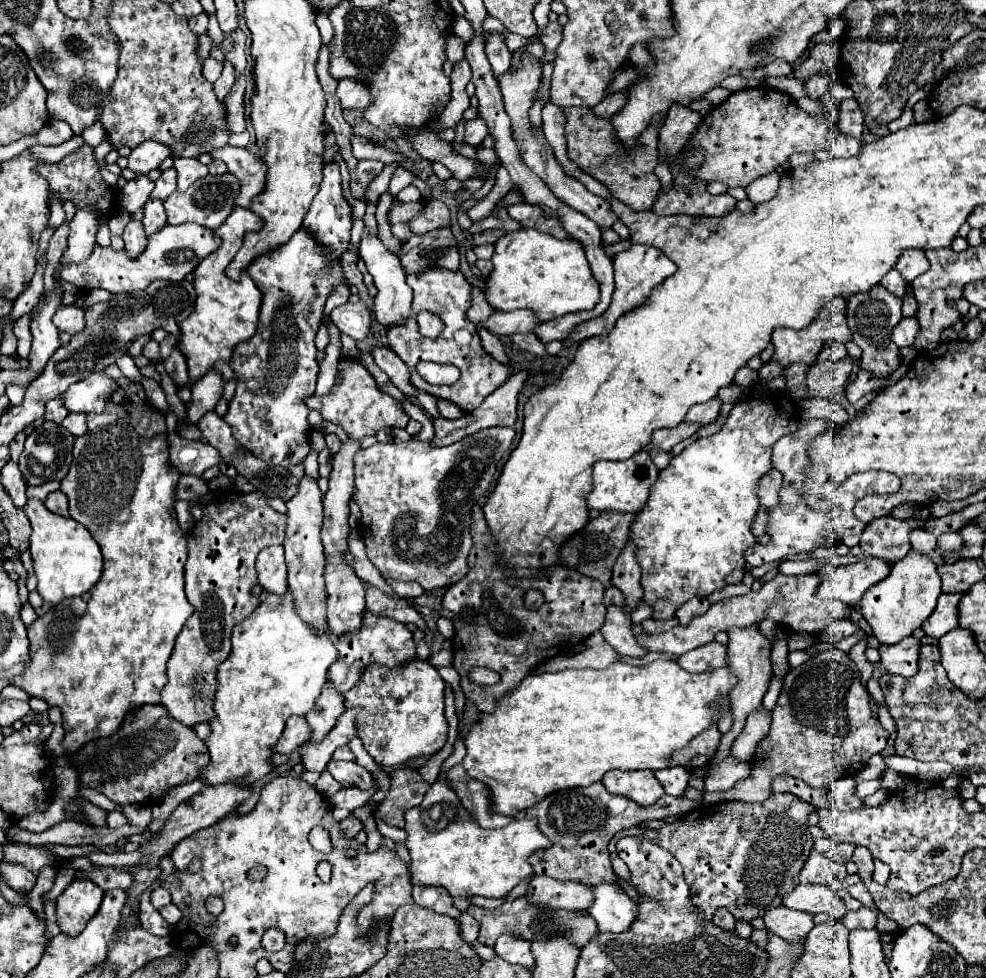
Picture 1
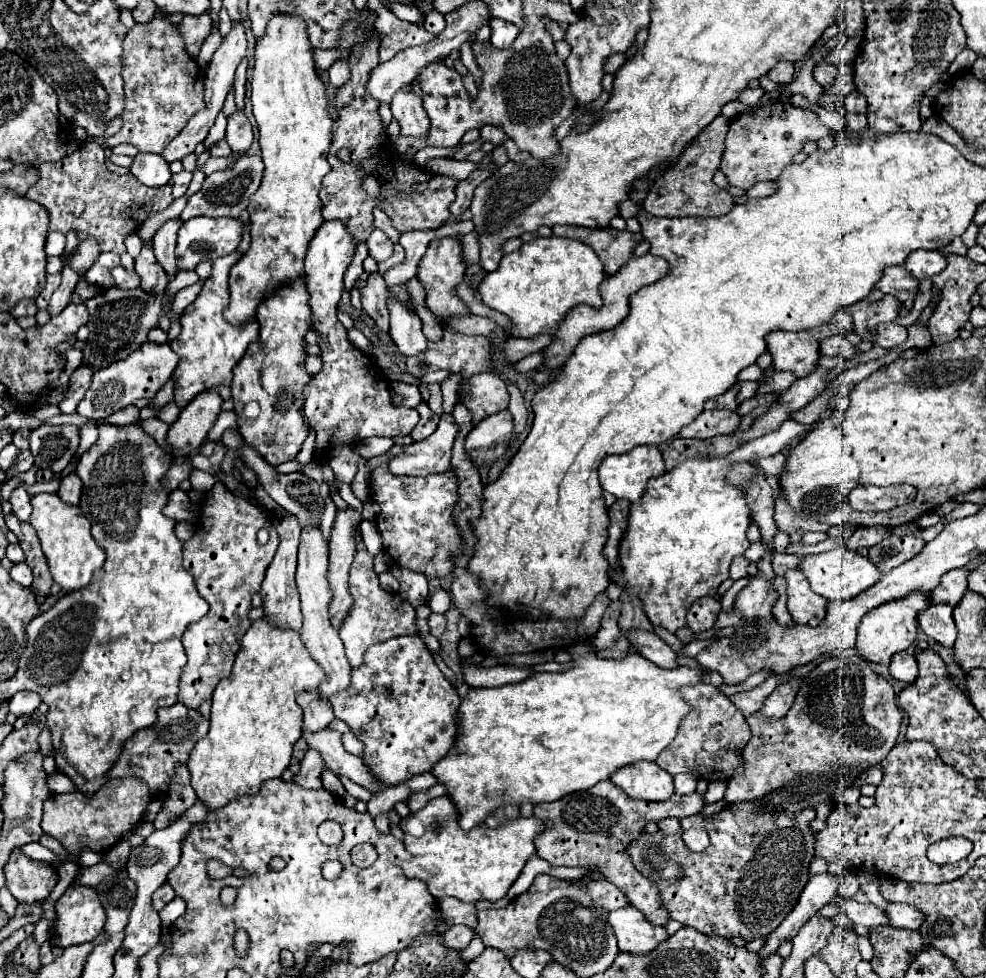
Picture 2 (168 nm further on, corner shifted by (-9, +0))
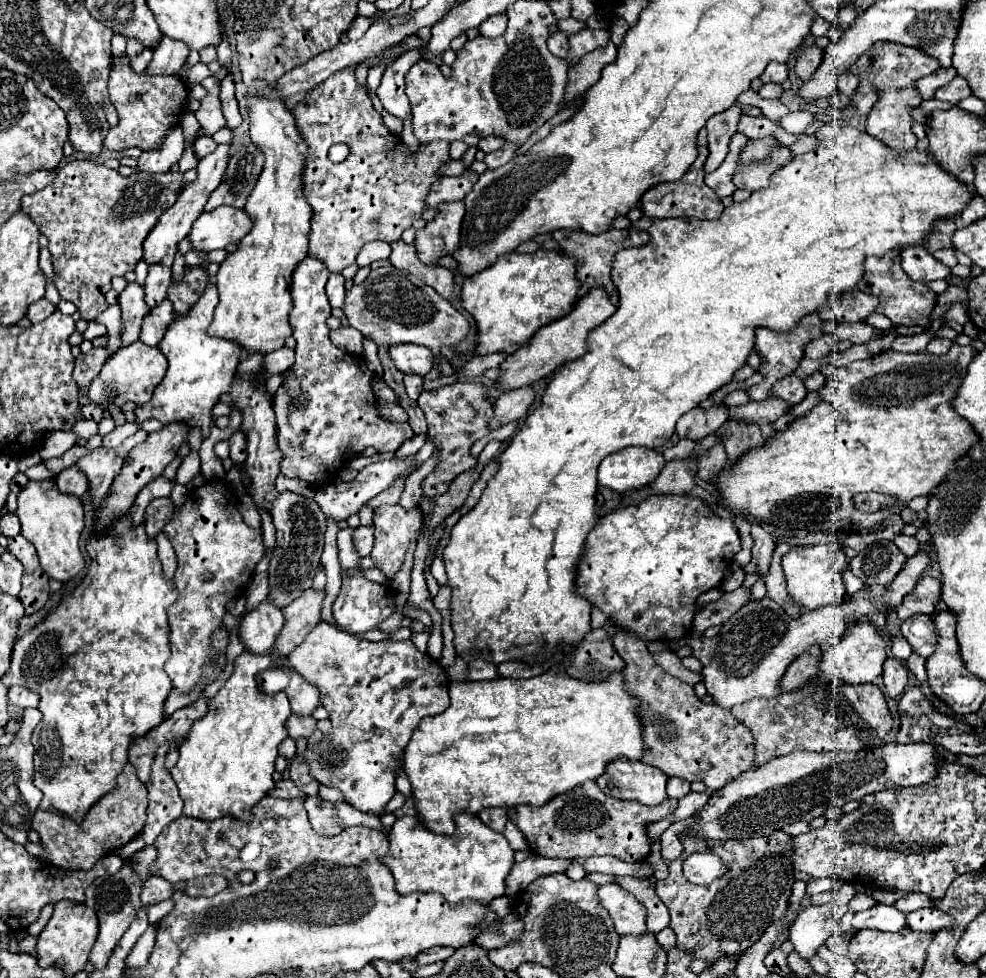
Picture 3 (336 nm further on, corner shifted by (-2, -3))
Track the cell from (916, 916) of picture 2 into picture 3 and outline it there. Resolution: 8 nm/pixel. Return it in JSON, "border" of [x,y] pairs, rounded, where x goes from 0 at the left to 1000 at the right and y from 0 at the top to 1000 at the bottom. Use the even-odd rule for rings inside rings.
{"border":[[[934,928],[920,935],[920,949],[928,953],[948,953],[965,947],[965,937],[950,928]]]}

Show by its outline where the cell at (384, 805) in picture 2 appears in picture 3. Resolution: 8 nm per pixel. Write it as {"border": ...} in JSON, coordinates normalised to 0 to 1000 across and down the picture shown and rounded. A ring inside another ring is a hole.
{"border":[[[403,785],[403,796],[401,802],[403,810],[407,810],[411,816],[417,814],[417,804],[415,804],[415,796],[408,785]]]}

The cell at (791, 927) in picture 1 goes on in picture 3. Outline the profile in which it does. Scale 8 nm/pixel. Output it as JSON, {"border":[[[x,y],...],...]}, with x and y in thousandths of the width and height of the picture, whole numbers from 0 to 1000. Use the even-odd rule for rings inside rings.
{"border":[[[869,914],[863,922],[861,922],[861,930],[871,933],[871,930],[881,930],[883,924],[887,924],[879,914]]]}

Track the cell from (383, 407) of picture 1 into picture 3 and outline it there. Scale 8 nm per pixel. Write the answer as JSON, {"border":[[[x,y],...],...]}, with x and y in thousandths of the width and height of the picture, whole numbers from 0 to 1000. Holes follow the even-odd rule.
{"border":[[[319,262],[305,266],[297,278],[297,317],[293,321],[293,331],[301,348],[299,372],[293,376],[295,389],[291,380],[289,391],[279,403],[283,458],[289,464],[285,483],[305,489],[315,497],[326,497],[340,489],[340,481],[348,479],[358,464],[368,462],[372,456],[378,456],[382,462],[401,462],[419,446],[413,431],[395,431],[384,425],[382,409],[376,399],[378,380],[368,366],[336,350],[332,335],[336,313],[330,301],[334,280],[336,276]]]}

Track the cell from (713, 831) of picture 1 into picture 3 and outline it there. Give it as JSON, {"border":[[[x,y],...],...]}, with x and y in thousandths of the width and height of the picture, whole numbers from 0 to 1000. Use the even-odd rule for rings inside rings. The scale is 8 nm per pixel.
{"border":[[[794,849],[782,855],[768,855],[764,859],[715,859],[705,853],[689,853],[693,873],[678,879],[678,896],[664,904],[666,916],[678,928],[681,949],[687,965],[703,971],[705,980],[727,982],[731,975],[752,975],[772,959],[778,947],[794,939],[800,926],[802,906],[806,902],[804,890],[804,861]],[[703,871],[719,871],[733,877],[737,892],[719,906],[701,904],[693,894],[693,879]]]}

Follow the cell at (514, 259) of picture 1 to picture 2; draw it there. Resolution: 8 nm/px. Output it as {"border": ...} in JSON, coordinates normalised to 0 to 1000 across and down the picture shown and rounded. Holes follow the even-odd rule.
{"border":[[[546,242],[531,248],[525,257],[509,263],[507,273],[493,279],[485,291],[485,300],[491,312],[515,322],[519,334],[513,338],[517,345],[542,345],[548,340],[562,343],[572,322],[588,312],[611,312],[609,289],[613,285],[613,273],[606,261],[584,244],[570,242]]]}

